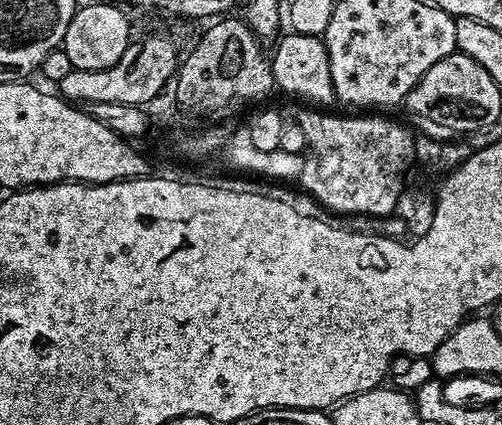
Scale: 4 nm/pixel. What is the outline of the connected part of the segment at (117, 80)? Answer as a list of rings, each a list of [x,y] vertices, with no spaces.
[[[152,34],[141,42],[133,41],[122,52],[122,56],[109,70],[71,70],[58,84],[59,97],[73,104],[87,104],[90,102],[103,102],[105,104],[130,104],[131,106],[147,107],[164,90],[164,85],[173,81],[178,69],[178,54],[176,46],[164,34]]]

